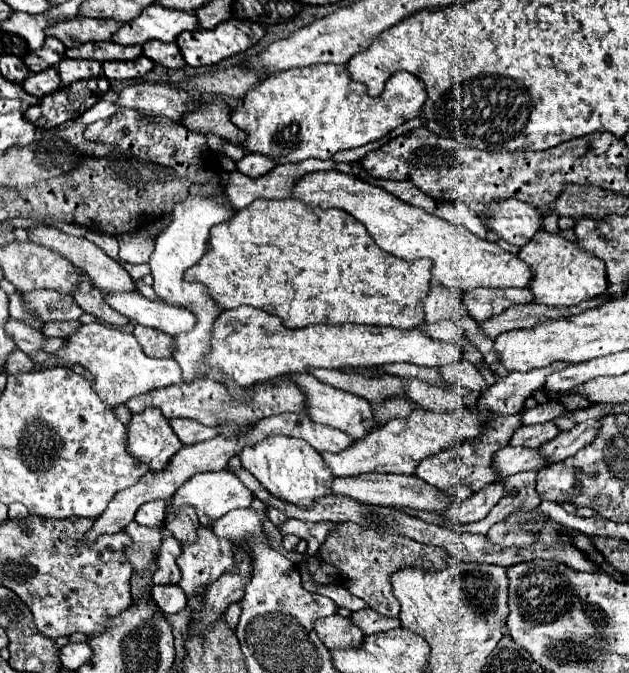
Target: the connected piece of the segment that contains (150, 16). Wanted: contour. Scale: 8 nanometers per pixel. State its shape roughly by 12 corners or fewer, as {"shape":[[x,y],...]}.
{"shape":[[151,4],[121,24],[121,46],[175,42],[197,28],[195,14]]}

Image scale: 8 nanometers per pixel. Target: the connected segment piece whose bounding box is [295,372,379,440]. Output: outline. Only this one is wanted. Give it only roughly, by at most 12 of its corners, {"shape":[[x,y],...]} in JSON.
{"shape":[[307,372],[313,422],[363,440],[379,422],[365,398],[323,384]]}

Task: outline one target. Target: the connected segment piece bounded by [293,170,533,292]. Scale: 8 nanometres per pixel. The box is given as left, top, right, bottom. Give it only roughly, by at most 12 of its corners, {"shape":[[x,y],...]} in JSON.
{"shape":[[339,170],[293,196],[341,208],[449,288],[527,288],[533,268],[467,228]]}

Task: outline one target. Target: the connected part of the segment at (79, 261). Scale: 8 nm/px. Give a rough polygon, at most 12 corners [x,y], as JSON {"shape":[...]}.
{"shape":[[53,226],[29,240],[63,254],[99,290],[137,292],[135,280],[87,238]]}

